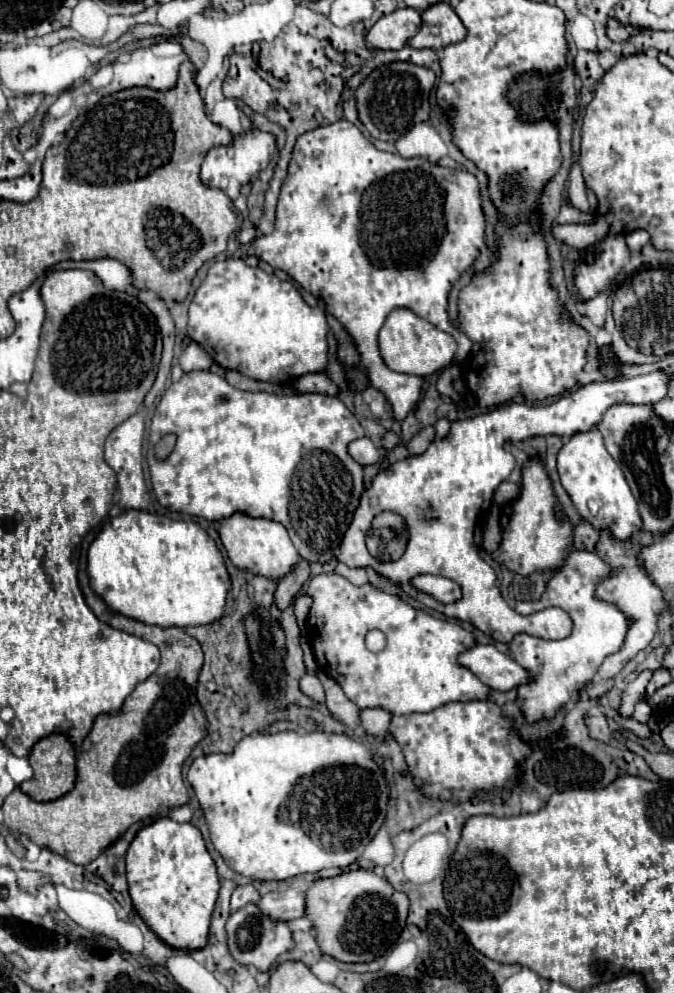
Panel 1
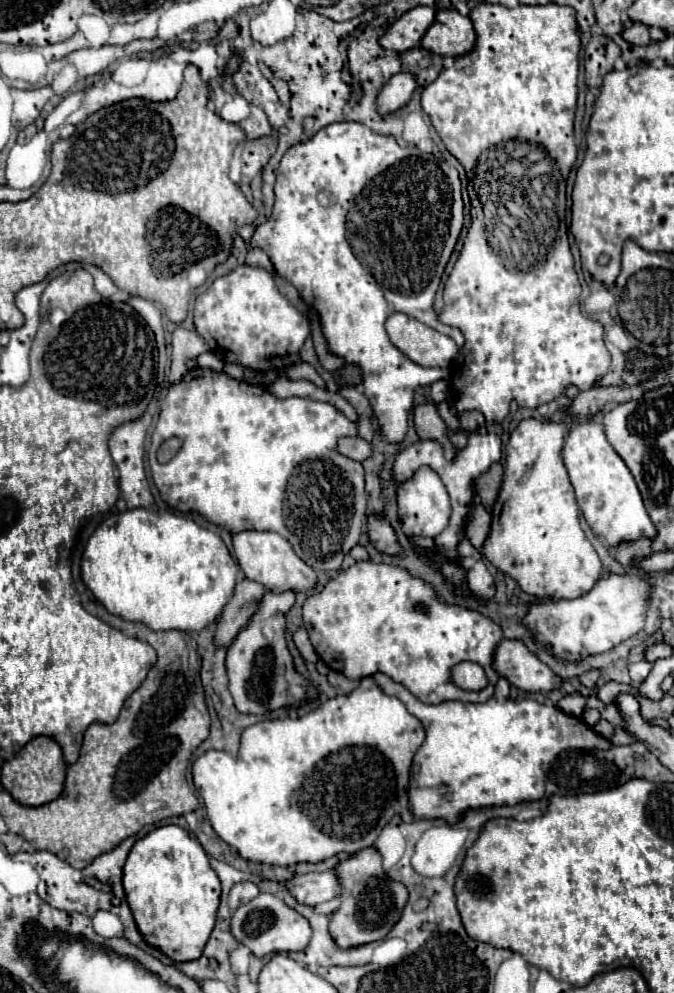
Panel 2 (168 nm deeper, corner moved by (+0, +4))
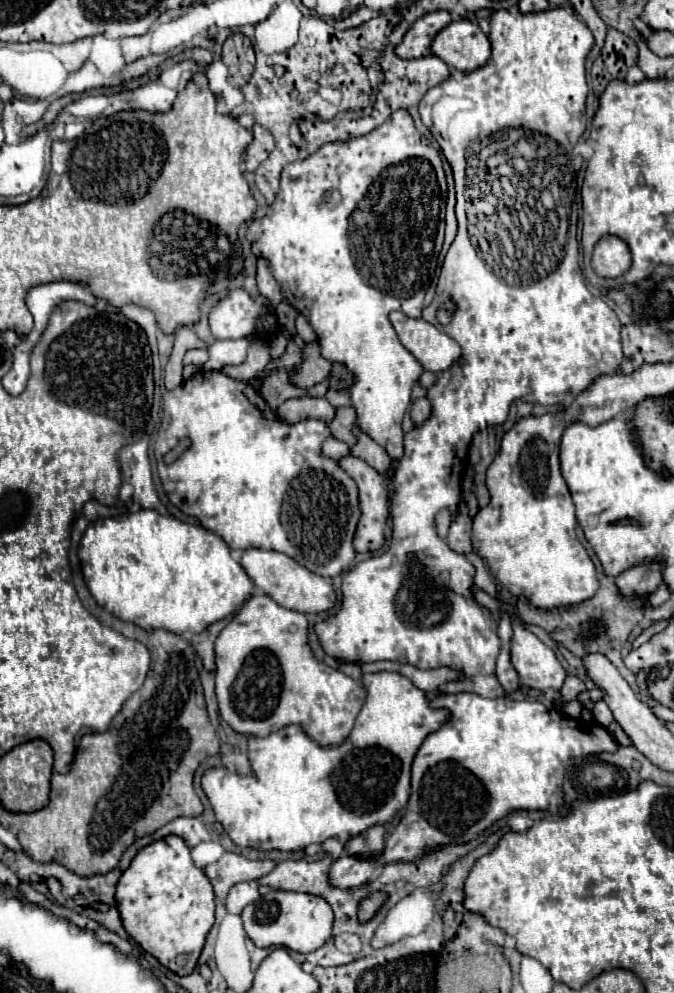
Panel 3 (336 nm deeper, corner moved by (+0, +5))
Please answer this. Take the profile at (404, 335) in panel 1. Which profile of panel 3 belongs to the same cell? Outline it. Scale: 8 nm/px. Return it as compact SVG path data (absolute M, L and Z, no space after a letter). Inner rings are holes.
M390 312L388 318L402 346L416 360L420 360L426 370L438 374L460 358L458 342L454 342L454 338L440 332L430 322L422 318L408 318L402 312Z

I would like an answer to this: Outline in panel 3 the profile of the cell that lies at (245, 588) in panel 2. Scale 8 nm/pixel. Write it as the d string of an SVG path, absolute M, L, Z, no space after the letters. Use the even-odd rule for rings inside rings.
M224 618L224 620L208 626L204 632L200 632L200 634L196 634L196 636L192 638L192 646L194 646L194 650L198 652L202 664L204 664L204 668L206 668L208 672L214 672L214 640L216 640L216 636L220 634L220 630L222 630L228 622L230 622L230 618Z

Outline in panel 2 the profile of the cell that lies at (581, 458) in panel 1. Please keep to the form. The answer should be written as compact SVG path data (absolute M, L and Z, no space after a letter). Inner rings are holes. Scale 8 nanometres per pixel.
M596 421L576 423L562 447L562 461L566 465L570 483L576 493L578 507L596 535L602 535L610 547L616 547L620 541L632 541L640 537L656 537L656 527L652 525L640 491L632 473L620 455L606 441L604 429Z

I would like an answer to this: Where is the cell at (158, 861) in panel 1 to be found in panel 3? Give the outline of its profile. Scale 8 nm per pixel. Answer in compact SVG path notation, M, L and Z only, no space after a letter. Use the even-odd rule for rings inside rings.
M166 836L142 848L132 860L130 868L122 874L116 886L116 906L124 924L124 930L162 966L170 968L178 976L186 976L196 968L206 934L214 924L214 890L206 874L194 866L190 848L178 836Z

